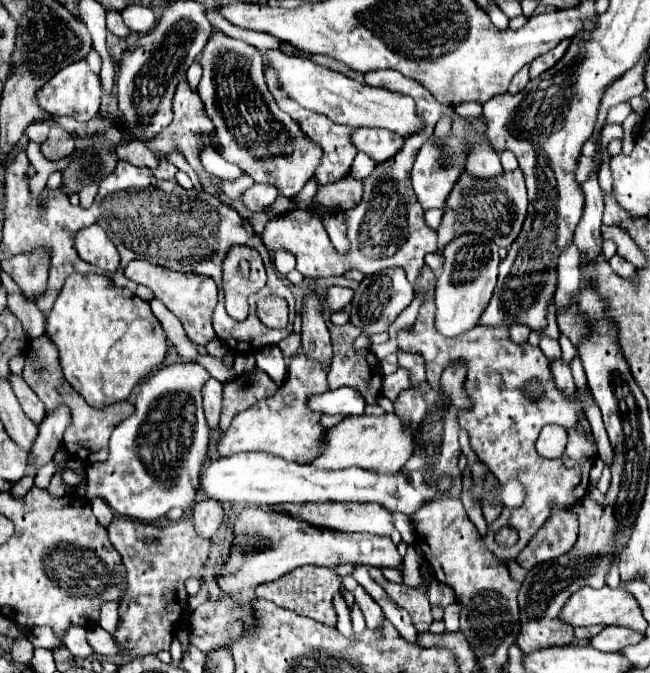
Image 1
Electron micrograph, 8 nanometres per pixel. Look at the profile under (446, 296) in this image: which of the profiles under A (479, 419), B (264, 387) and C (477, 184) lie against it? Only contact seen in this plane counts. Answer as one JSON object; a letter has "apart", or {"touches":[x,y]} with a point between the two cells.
{"A":{"touches":[434,316]},"B":"apart","C":{"touches":[471,233]}}

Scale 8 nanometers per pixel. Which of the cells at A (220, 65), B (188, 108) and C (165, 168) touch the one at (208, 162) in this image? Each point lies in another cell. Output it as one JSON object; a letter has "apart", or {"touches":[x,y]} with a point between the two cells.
{"A":{"touches":[229,161]},"B":{"touches":[199,157]},"C":"apart"}

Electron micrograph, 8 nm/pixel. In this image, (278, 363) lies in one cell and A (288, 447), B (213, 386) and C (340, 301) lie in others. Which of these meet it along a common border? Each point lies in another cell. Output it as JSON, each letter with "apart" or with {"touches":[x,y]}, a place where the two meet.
{"A":{"touches":[286,374]},"B":"apart","C":"apart"}

